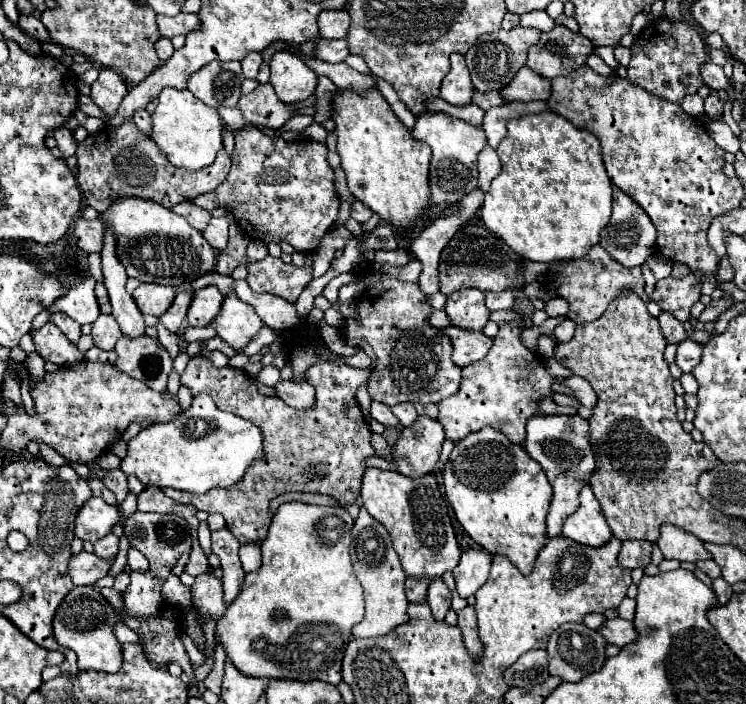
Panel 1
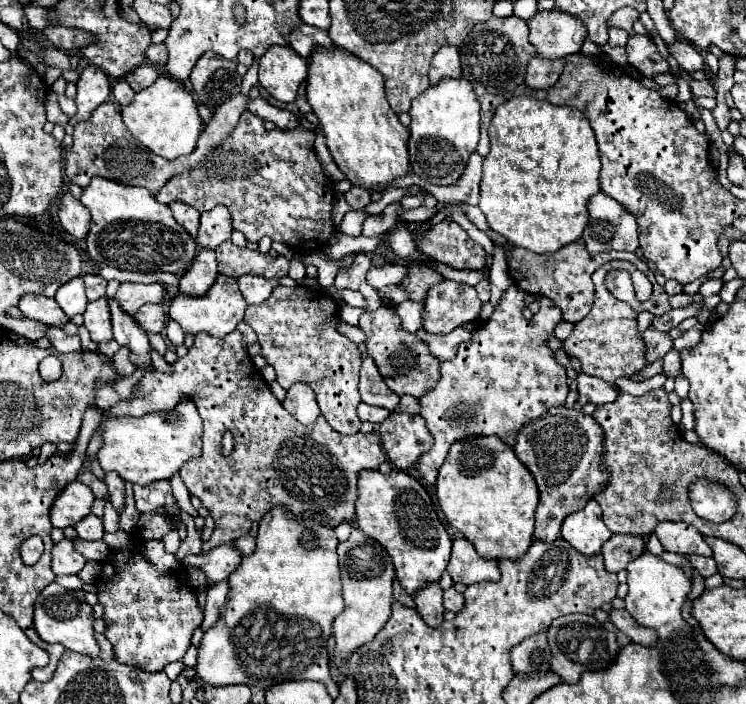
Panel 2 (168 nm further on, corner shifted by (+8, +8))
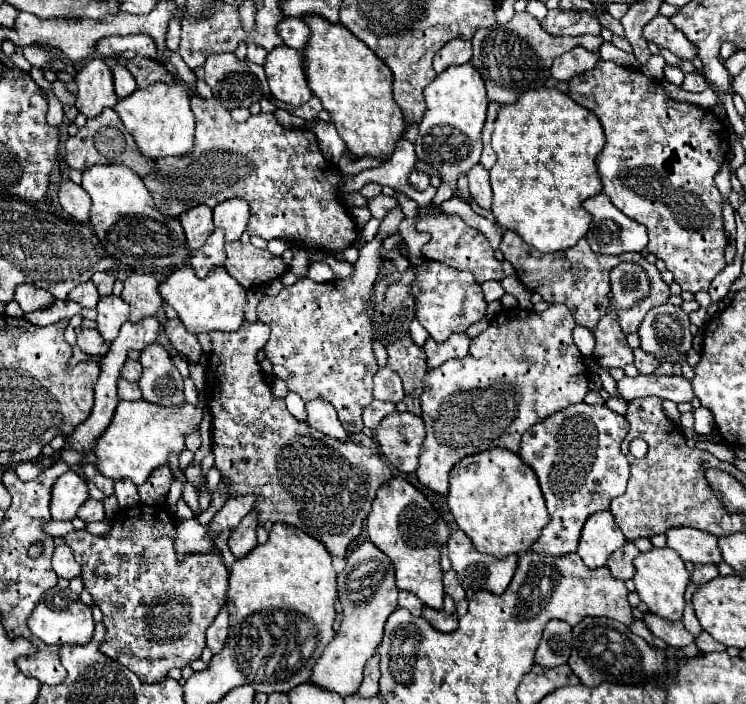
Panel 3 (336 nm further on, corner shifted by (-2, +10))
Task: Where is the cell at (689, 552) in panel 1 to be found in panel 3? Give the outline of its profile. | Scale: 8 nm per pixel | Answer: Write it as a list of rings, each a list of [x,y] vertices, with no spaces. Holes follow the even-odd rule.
[[[674,527],[666,531],[668,547],[678,551],[684,561],[718,565],[722,553],[718,549],[718,537],[692,527]]]

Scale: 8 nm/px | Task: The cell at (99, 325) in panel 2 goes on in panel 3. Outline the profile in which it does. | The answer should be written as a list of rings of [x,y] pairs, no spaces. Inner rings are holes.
[[[108,295],[100,299],[96,321],[98,321],[98,331],[104,337],[104,341],[112,343],[114,337],[118,337],[122,323],[128,319],[128,311],[130,311],[130,305],[126,305],[126,301],[122,301],[120,297]]]

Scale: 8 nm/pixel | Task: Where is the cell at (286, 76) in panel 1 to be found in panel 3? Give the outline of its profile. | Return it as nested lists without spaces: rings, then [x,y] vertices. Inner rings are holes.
[[[286,45],[272,49],[266,57],[264,71],[268,77],[270,93],[278,101],[290,105],[304,105],[312,97],[304,73],[302,51],[290,49]]]

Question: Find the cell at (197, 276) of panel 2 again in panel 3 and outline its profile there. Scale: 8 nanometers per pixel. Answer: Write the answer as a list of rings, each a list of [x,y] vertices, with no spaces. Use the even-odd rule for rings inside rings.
[[[214,229],[202,249],[192,251],[190,255],[190,265],[194,267],[198,277],[206,277],[214,265],[224,265],[226,253],[224,253],[224,233],[222,229]]]

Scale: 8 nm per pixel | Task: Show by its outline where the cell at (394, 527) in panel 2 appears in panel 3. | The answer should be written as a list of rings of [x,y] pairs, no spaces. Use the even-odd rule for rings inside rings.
[[[402,477],[386,481],[372,501],[372,511],[366,519],[368,539],[390,557],[396,573],[396,587],[414,593],[426,607],[442,609],[444,587],[440,569],[440,547],[448,541],[450,531],[444,519],[428,503],[428,499]],[[404,523],[404,533],[402,533]]]

